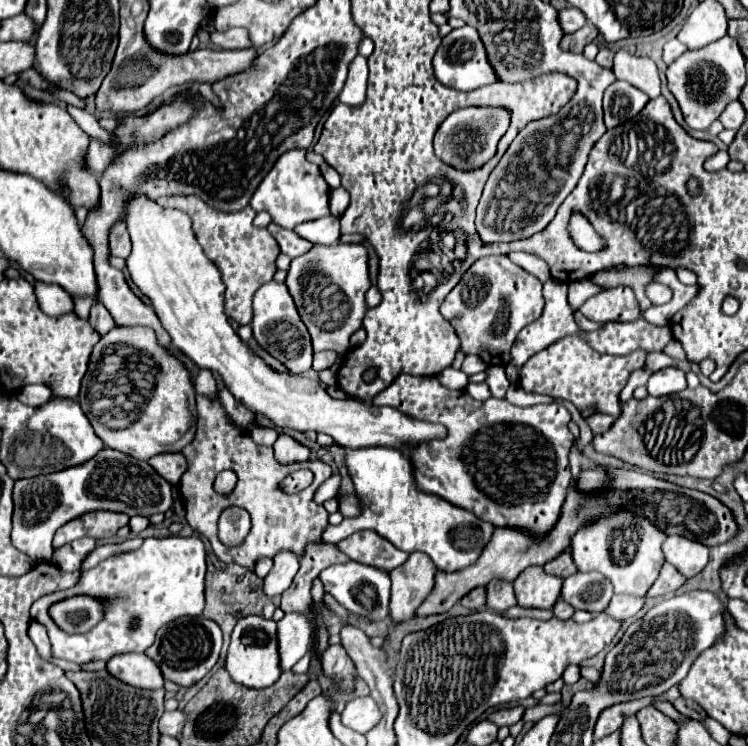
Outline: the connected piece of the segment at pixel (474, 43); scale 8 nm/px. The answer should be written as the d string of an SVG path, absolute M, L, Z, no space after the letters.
M470 26L452 30L448 36L444 36L434 56L434 72L444 86L450 86L456 90L476 90L498 80L494 68L490 68L490 62L486 60L486 48L478 36L478 30Z

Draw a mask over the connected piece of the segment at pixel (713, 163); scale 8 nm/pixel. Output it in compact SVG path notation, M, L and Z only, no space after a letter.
M720 150L720 152L716 152L712 158L708 158L706 160L706 164L704 164L704 170L708 170L708 172L716 172L716 170L722 170L722 168L726 168L726 164L730 162L730 156L728 156L728 152L724 152L724 150Z

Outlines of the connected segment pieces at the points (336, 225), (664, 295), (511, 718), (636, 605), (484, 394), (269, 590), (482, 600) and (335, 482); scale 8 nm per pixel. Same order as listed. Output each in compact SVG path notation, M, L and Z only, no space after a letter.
M324 216L306 224L298 224L294 232L312 244L324 244L324 246L340 242L340 236L342 236L340 220L336 216Z
M658 282L650 284L646 288L646 294L652 300L652 304L666 304L666 302L672 300L672 288L664 286L664 284L658 284Z
M512 706L512 708L500 708L488 714L488 718L498 726L512 726L516 724L524 714L524 706Z
M614 594L610 600L610 606L606 608L608 616L614 616L616 620L626 620L634 616L644 606L644 598L632 596L632 594Z
M468 384L466 386L466 390L472 394L472 398L476 398L476 400L488 400L492 394L490 394L490 388L484 384L484 386L480 386L480 384Z
M290 550L278 552L278 556L274 556L274 568L264 578L264 592L268 596L282 594L292 584L296 572L298 572L298 556L294 556L294 552Z
M474 588L472 592L468 592L468 594L460 600L460 604L462 604L464 608L470 608L470 610L480 610L480 608L484 608L484 606L486 606L486 590L484 590L484 588Z
M336 472L336 474L332 474L318 490L316 490L316 496L314 496L314 500L318 502L318 504L324 504L326 500L330 500L330 498L336 498L338 496L338 490L340 490L340 474Z

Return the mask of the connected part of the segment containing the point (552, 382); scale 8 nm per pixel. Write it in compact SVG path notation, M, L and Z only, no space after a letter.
M574 334L574 336L566 336L564 340L558 340L554 346L548 346L546 350L532 356L520 368L520 386L526 392L564 398L572 402L576 408L588 408L596 404L598 412L618 416L620 414L618 394L626 386L628 376L636 368L642 368L644 362L646 362L646 352L630 352L630 356L606 356L594 352L582 336Z

